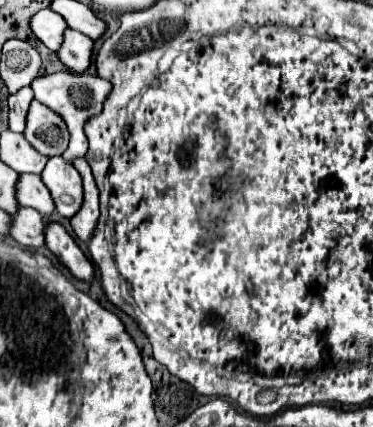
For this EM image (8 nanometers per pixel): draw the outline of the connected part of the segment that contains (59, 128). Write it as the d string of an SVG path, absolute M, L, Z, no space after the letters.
M36 100L32 102L28 112L28 126L24 136L40 154L46 156L62 156L70 140L62 116Z

